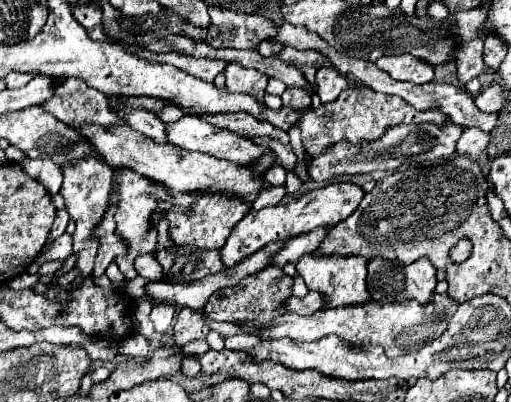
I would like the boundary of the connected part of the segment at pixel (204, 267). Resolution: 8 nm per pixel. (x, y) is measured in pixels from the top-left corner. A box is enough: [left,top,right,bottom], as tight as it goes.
[156,232,224,282]

